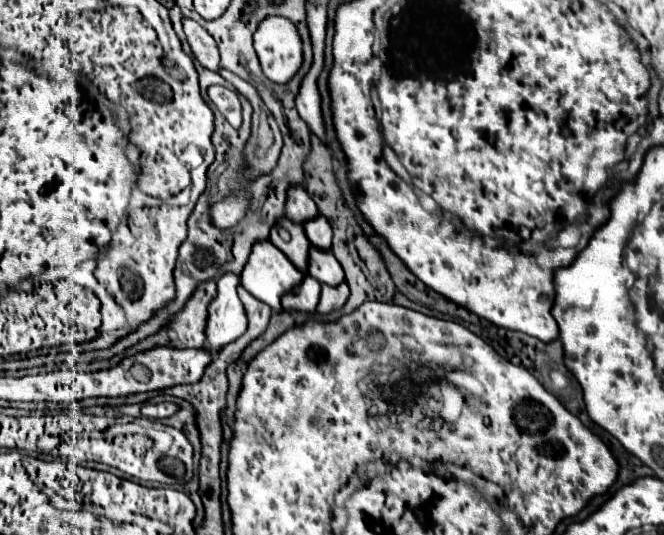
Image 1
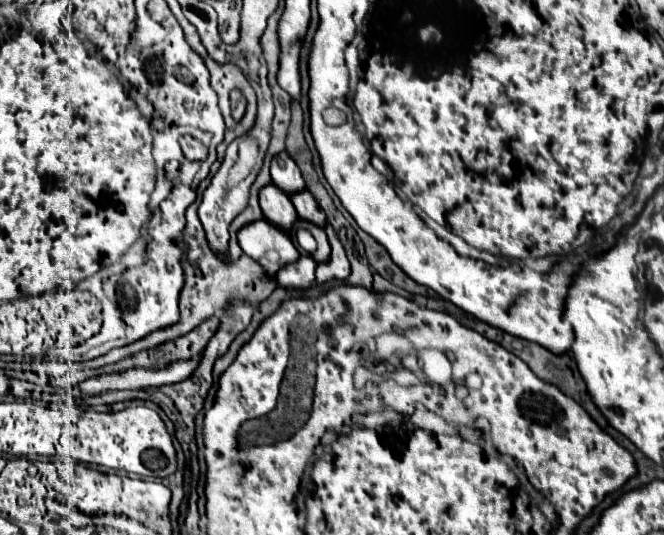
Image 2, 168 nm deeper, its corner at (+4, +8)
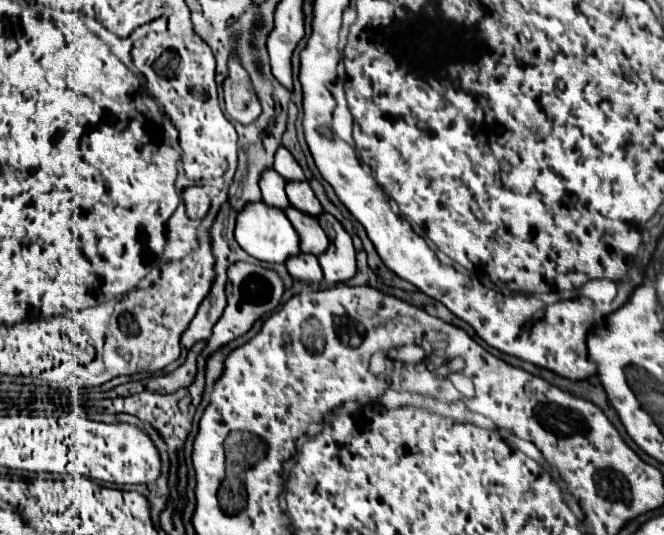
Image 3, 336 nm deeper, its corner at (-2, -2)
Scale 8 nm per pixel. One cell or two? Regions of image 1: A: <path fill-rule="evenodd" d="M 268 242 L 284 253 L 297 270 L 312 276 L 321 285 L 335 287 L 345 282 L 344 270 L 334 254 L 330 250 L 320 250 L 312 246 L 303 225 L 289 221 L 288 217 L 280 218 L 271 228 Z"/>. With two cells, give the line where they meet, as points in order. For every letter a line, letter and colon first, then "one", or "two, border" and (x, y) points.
A: two, border (312, 246), (308, 250), (308, 274)

